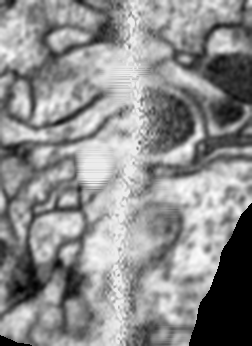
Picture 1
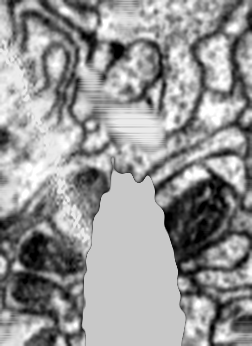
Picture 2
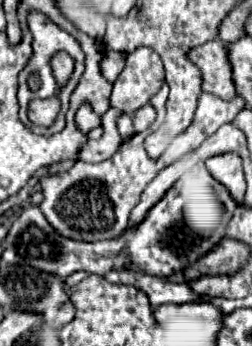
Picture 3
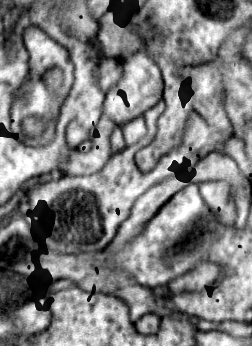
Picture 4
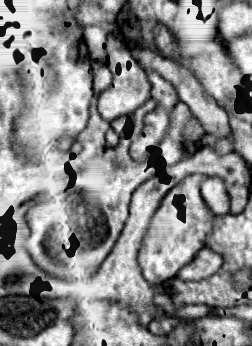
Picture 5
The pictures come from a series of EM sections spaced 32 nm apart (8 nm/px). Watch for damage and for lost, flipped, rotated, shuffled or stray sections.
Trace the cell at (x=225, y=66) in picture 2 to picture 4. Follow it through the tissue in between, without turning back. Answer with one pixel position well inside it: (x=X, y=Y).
(x=204, y=79)

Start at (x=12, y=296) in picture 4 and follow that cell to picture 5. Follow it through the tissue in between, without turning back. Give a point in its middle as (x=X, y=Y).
(x=42, y=329)

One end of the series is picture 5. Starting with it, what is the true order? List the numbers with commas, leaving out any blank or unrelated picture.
5, 1, 4, 3, 2

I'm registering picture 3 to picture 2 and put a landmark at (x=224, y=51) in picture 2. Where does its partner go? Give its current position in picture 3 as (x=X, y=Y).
(x=226, y=56)

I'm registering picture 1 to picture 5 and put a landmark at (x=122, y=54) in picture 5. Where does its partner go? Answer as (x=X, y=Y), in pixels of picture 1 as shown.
(x=38, y=264)

